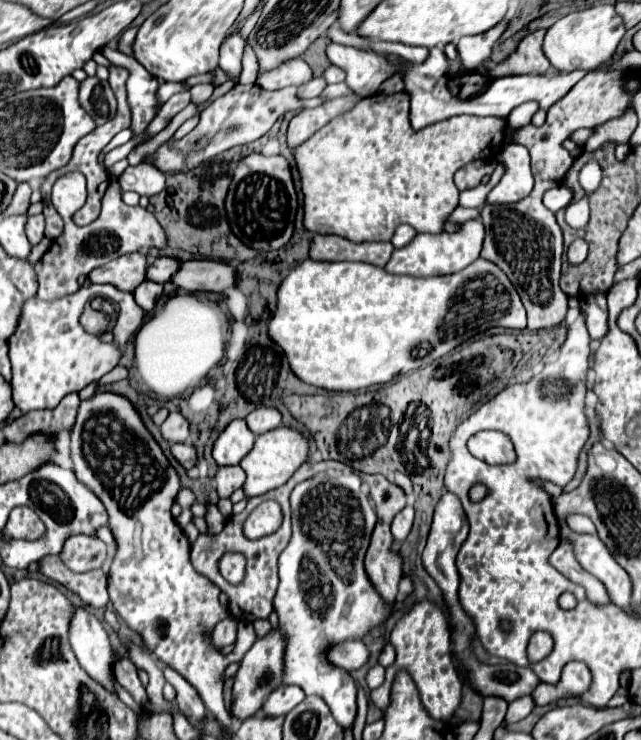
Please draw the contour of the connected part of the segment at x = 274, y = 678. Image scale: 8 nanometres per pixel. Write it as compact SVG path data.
M280 628L270 630L264 638L258 638L254 646L246 652L246 656L240 660L240 668L234 676L234 700L232 700L232 714L240 720L256 714L264 700L270 696L272 690L282 686L284 678L284 652L286 652L286 636L282 636Z

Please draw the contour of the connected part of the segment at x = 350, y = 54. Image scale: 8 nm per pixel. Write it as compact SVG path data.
M330 44L326 54L334 66L346 72L346 84L360 98L376 94L378 86L394 74L392 66L384 58L352 46Z

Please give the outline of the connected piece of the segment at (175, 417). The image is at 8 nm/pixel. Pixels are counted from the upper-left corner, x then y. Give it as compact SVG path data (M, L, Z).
M170 412L160 430L168 442L190 442L190 422L180 412Z

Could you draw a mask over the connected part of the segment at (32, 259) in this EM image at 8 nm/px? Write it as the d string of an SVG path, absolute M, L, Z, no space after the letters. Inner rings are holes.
M44 237L40 241L40 243L32 247L32 250L26 260L30 264L35 264L45 254L50 245L51 245L51 240Z

